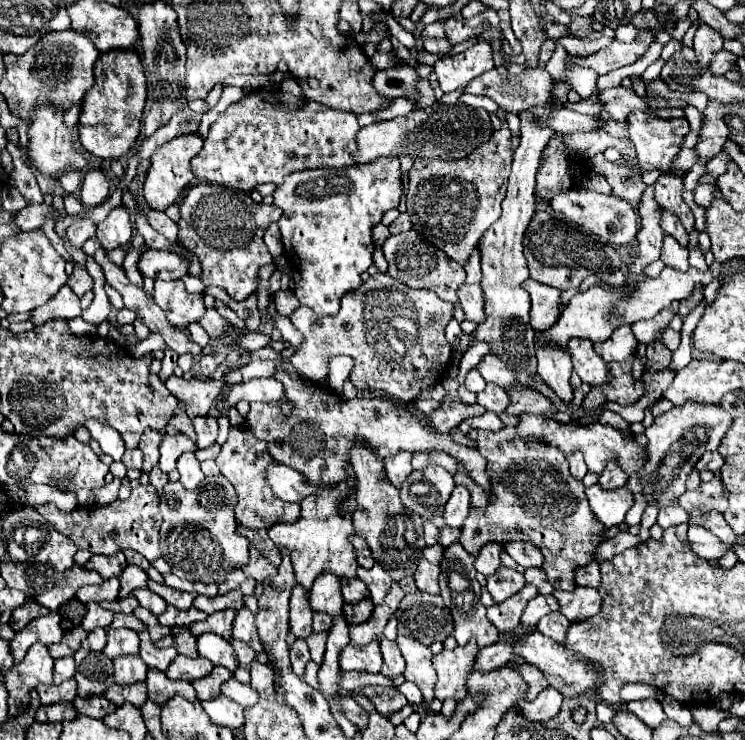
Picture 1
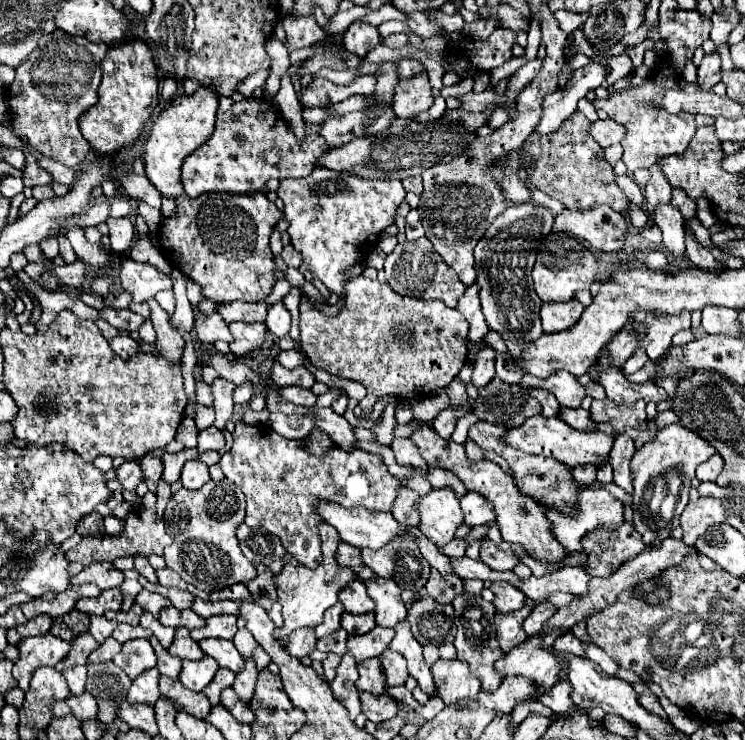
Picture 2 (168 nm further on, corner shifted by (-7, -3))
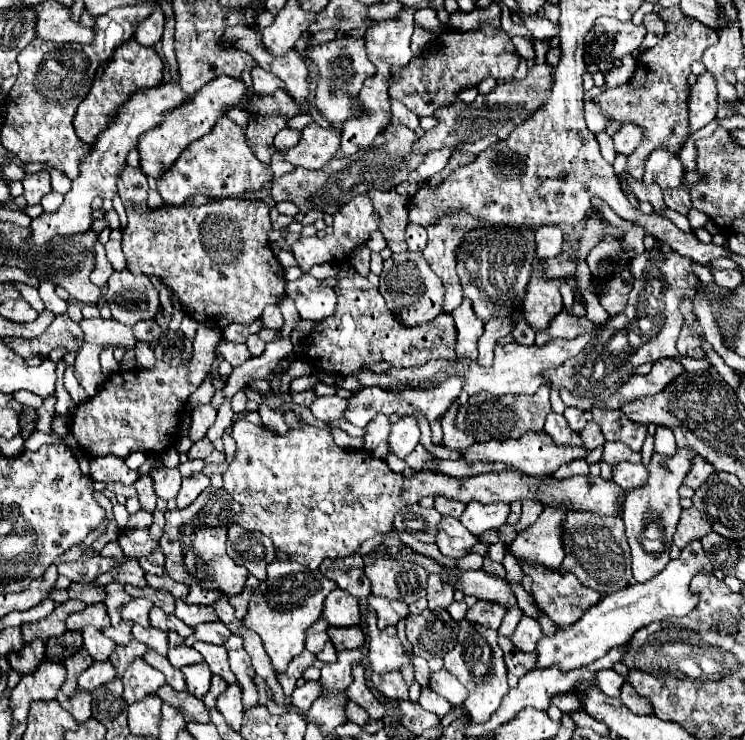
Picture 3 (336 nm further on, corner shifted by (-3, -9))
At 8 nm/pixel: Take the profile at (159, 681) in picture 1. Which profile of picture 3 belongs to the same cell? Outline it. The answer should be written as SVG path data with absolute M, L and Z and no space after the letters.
M163 685L159 689L159 697L161 701L165 703L171 703L173 707L177 707L187 721L195 721L195 723L209 723L209 711L205 709L203 701L193 697L191 693L187 691L181 691L177 693L175 689L171 689L169 685Z

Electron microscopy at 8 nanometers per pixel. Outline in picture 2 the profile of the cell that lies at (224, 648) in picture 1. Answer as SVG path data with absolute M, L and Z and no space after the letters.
M203 639L203 641L199 641L199 645L205 651L205 655L213 657L221 667L231 669L233 673L243 671L245 661L239 655L239 651L235 649L233 641L227 641L227 639Z

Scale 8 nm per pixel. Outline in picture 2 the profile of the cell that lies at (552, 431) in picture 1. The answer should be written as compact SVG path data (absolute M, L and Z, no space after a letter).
M535 415L535 417L529 417L527 421L523 421L523 425L509 429L505 435L505 441L515 449L521 449L521 451L531 453L531 455L543 455L543 457L557 459L569 467L577 467L577 465L601 467L609 459L609 451L611 451L611 445L615 441L615 435L607 435L599 429L579 431L579 429L569 427L567 423L563 423L557 417Z

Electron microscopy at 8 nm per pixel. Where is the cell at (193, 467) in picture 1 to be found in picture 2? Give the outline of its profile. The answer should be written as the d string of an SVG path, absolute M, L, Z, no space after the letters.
M191 459L185 463L183 471L181 471L181 481L183 487L187 489L201 489L207 481L209 481L209 467L205 463L201 463L199 459Z

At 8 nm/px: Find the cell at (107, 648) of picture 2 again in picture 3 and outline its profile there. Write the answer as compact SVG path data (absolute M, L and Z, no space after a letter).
M103 661L103 663L93 663L87 671L83 671L83 675L79 677L79 689L81 691L87 691L91 693L93 689L113 681L117 675L115 675L115 669L111 667L111 661Z

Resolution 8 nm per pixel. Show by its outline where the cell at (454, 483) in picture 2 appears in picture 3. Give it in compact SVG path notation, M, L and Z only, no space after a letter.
M435 497L435 509L437 509L441 515L449 515L449 517L459 519L459 517L461 517L461 513L465 511L465 503L455 501L455 499L443 499L443 497Z

